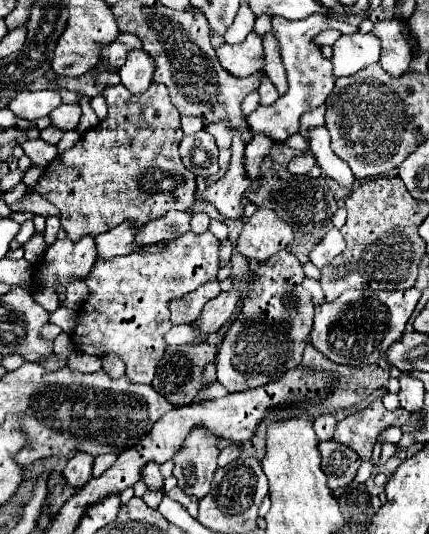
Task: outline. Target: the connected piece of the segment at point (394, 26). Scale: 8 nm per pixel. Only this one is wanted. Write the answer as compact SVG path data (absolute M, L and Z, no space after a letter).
M388 18L382 22L376 22L372 32L376 38L382 42L382 54L380 54L380 64L384 70L392 76L400 76L408 70L412 52L408 38L402 32L402 22L398 18Z

